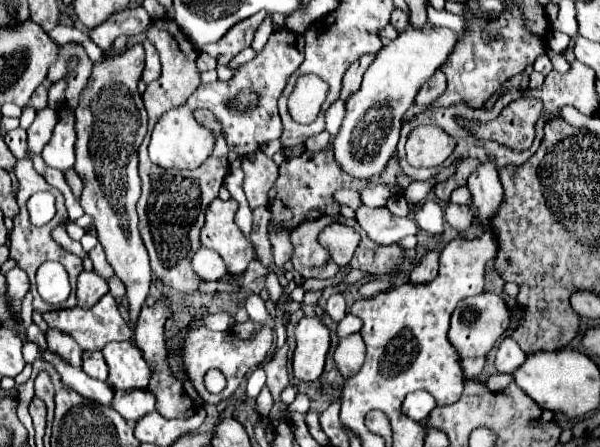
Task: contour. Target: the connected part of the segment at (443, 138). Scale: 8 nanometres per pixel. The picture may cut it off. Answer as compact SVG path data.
M416 126L406 142L406 156L414 168L440 166L452 152L456 140L440 126Z

